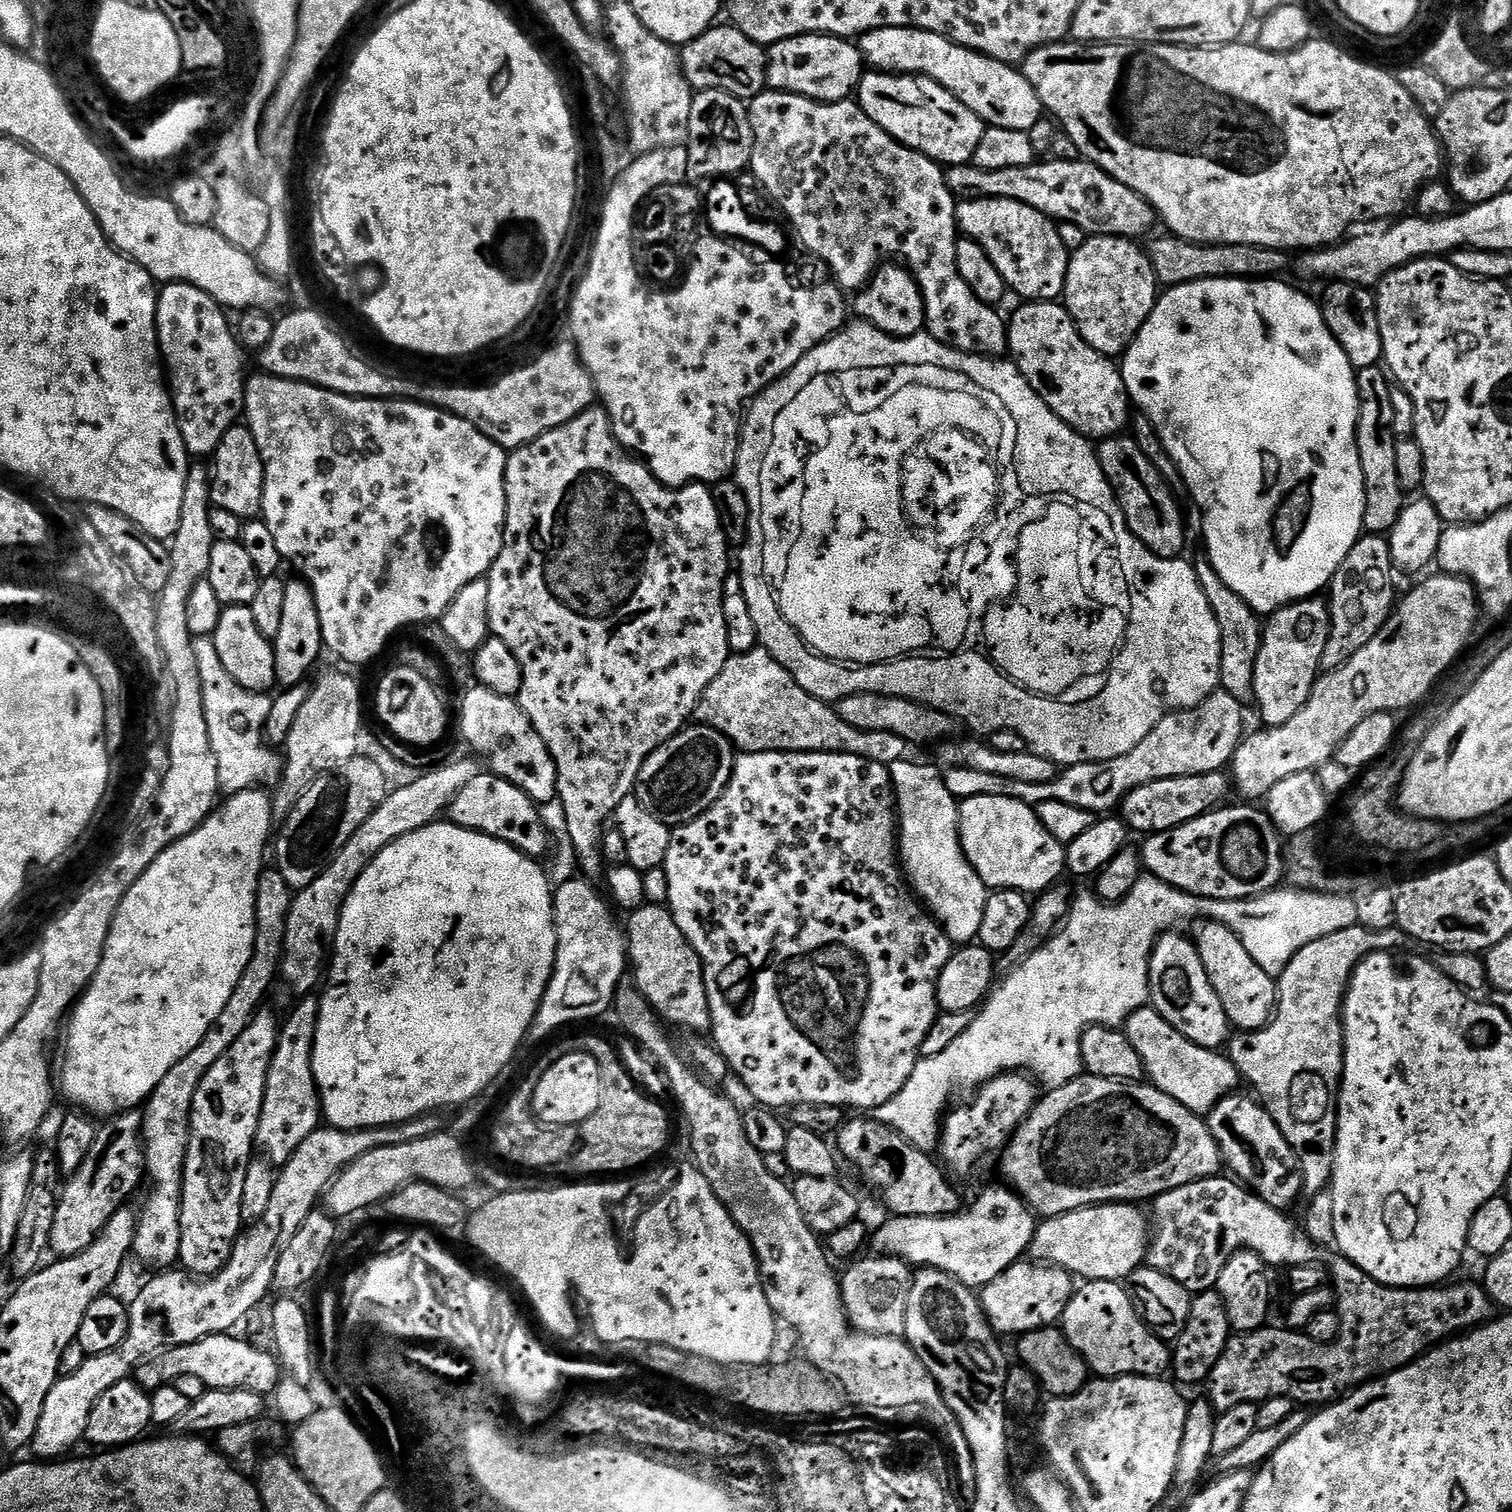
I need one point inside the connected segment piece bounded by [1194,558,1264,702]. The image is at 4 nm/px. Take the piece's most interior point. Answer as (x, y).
(1241, 627)

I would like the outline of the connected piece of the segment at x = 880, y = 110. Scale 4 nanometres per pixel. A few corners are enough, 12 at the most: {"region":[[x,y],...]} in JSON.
{"region":[[865,71],[858,103],[898,143],[964,166],[985,122],[928,76]]}

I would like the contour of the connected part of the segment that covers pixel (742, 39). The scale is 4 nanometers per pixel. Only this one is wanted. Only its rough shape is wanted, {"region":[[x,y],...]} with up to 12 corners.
{"region":[[731,26],[680,52],[694,90],[745,102],[768,88],[768,54]]}

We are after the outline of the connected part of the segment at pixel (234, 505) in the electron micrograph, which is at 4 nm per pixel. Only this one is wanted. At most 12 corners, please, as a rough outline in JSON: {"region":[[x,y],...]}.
{"region":[[247,426],[216,447],[213,505],[245,522],[264,510],[264,463]]}

